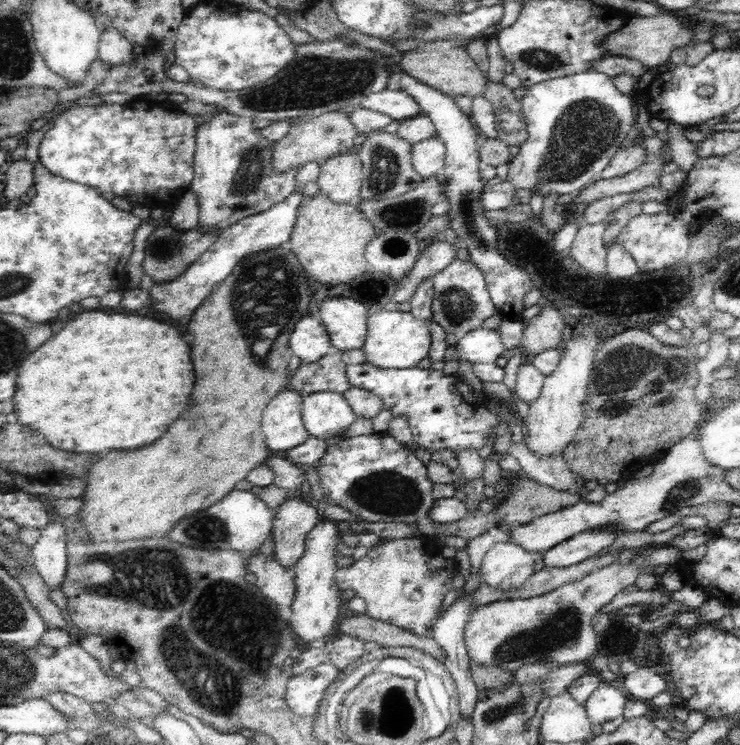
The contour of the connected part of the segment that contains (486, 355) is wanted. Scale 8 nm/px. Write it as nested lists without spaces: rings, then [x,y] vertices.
[[[484,327],[467,332],[456,348],[459,358],[471,363],[495,363],[505,350],[497,329]]]

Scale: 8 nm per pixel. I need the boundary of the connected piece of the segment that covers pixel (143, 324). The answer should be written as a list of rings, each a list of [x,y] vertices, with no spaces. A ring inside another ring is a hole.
[[[82,309],[76,314],[74,320],[64,324],[64,328],[61,328],[58,334],[54,334],[44,346],[39,346],[38,350],[34,354],[28,355],[20,365],[12,404],[17,422],[24,426],[30,426],[32,430],[38,430],[42,436],[46,436],[50,446],[66,450],[66,452],[94,454],[94,452],[102,452],[102,450],[134,450],[134,448],[142,448],[142,446],[148,446],[154,440],[158,440],[188,406],[192,386],[194,386],[194,364],[190,358],[190,344],[182,338],[182,330],[176,324],[172,326],[172,322],[154,320],[154,318],[140,316],[140,314],[108,314],[102,310]]]

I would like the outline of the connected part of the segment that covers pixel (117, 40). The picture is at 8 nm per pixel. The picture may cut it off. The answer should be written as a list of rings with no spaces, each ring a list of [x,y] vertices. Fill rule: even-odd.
[[[114,26],[100,34],[99,57],[110,67],[133,61],[131,43]]]

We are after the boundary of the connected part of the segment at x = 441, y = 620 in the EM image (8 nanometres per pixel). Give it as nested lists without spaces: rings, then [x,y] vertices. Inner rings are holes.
[[[474,593],[459,597],[442,616],[438,617],[438,620],[432,626],[434,640],[444,649],[443,663],[446,669],[448,669],[448,672],[452,674],[454,682],[456,683],[460,714],[464,720],[471,720],[474,706],[478,702],[479,692],[479,688],[476,686],[469,669],[471,658],[468,656],[467,648],[465,647],[465,624],[470,613],[474,612],[476,608],[476,606],[473,606],[473,601]]]

